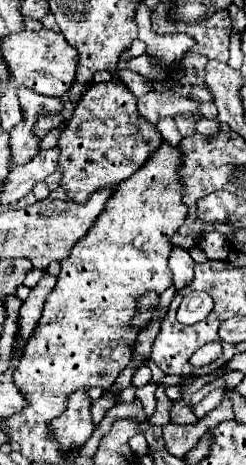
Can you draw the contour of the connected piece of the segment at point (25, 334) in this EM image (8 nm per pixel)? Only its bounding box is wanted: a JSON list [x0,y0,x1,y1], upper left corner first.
[19,276,55,342]

